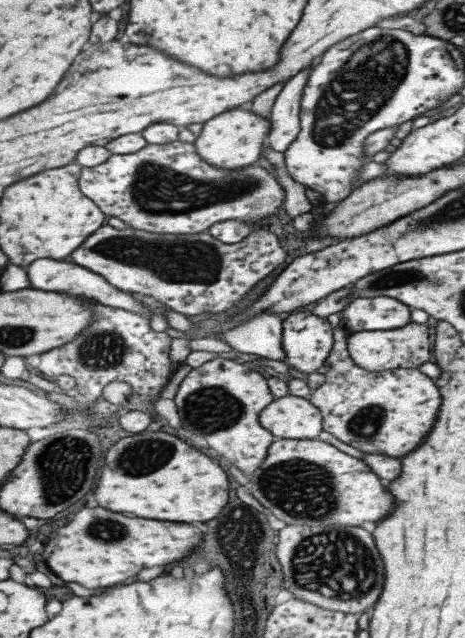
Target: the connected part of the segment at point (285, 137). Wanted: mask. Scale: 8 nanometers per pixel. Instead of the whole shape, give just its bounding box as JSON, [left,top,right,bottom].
[266,60,317,153]

